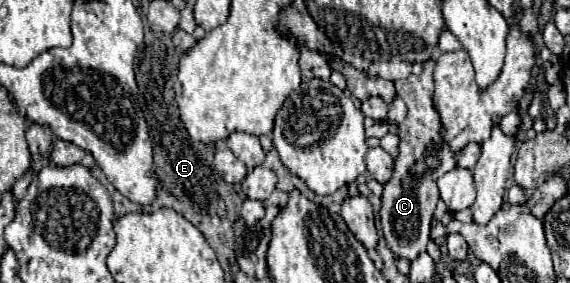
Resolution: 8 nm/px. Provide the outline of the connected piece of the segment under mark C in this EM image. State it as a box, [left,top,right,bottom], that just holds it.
[379,58,457,260]

